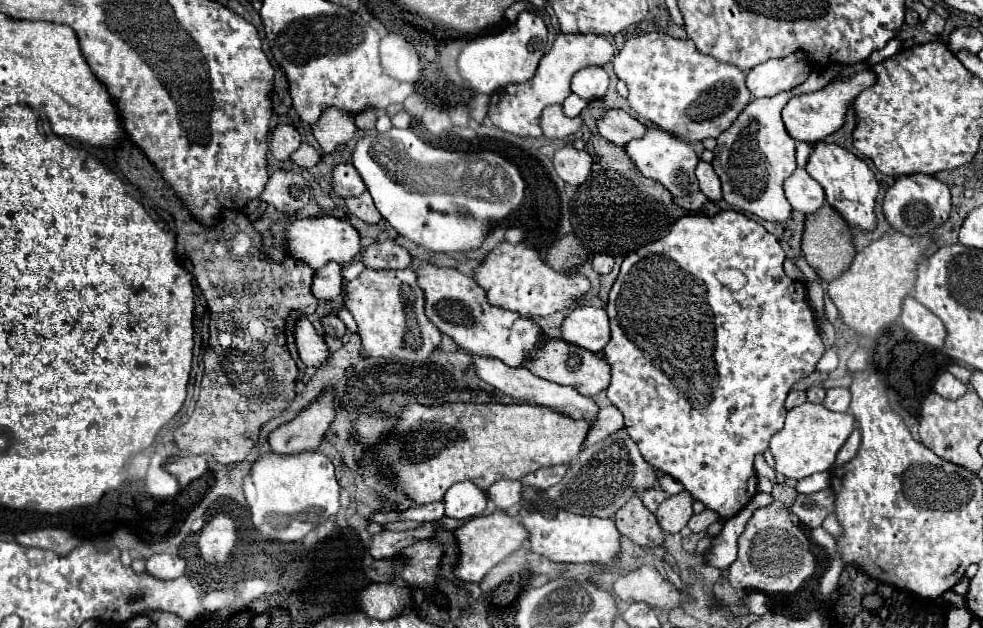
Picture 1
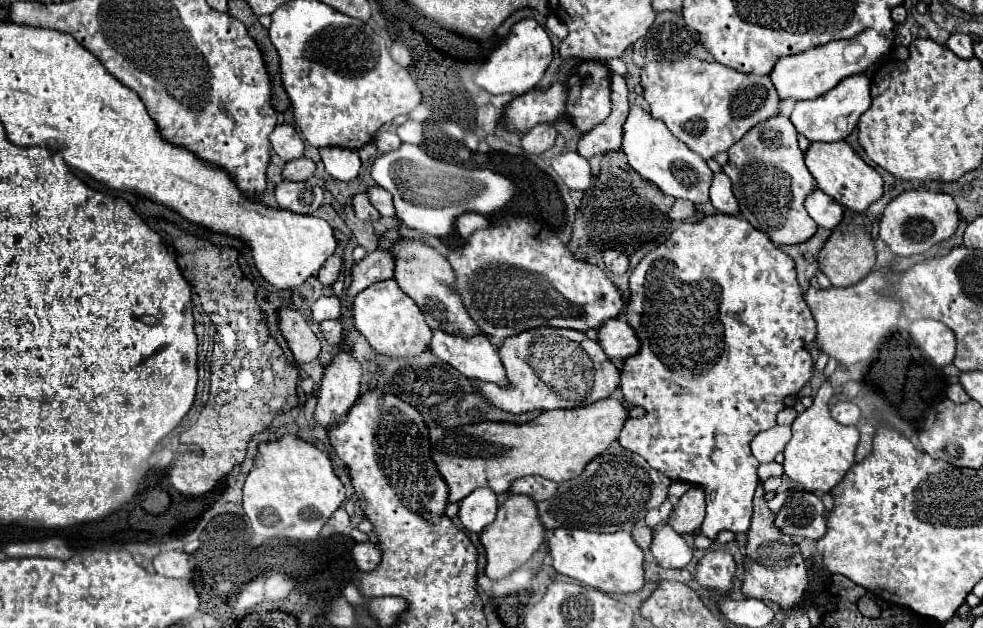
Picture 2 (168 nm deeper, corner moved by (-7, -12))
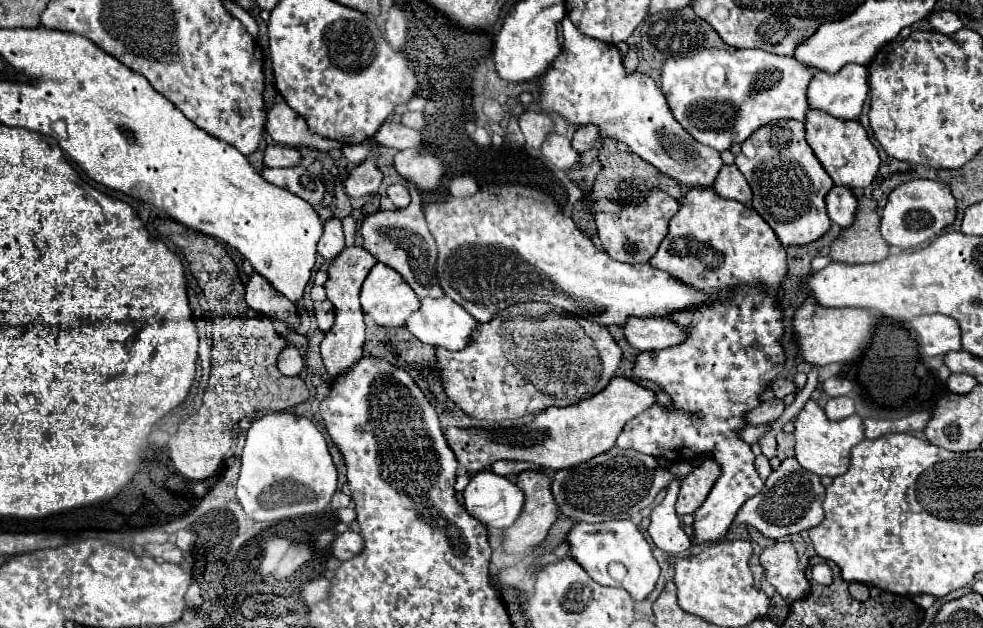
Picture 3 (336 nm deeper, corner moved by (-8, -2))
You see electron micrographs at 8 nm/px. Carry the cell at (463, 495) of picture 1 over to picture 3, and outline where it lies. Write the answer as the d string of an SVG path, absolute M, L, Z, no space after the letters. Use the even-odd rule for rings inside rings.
M494 472L474 474L470 478L470 484L466 486L466 490L462 492L462 496L464 496L464 508L468 510L468 514L472 518L480 520L484 526L496 528L496 530L510 528L524 508L524 492L506 476L500 476Z

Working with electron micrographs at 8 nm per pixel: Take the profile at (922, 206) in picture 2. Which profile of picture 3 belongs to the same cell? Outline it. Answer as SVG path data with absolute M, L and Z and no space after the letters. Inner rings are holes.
M910 180L896 186L890 192L882 212L882 236L890 246L910 250L938 236L946 226L954 222L954 218L956 218L956 200L944 182Z

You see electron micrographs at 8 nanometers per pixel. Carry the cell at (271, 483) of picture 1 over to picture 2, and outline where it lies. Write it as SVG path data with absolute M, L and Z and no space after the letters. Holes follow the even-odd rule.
M291 434L275 442L259 444L255 464L243 484L243 508L253 532L261 538L317 540L321 528L343 500L345 488L335 476L327 454Z

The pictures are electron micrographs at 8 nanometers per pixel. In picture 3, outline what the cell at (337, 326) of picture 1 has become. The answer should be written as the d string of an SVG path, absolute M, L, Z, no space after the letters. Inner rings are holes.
M330 300L324 302L314 302L314 312L316 312L316 320L322 332L328 332L334 324L334 306Z

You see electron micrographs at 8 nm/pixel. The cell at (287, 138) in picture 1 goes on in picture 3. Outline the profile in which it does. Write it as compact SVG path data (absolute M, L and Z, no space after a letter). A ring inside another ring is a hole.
M278 102L266 112L266 132L274 138L274 142L284 146L308 144L322 152L330 152L342 146L340 142L332 142L322 136L312 136L312 132L308 132L304 118L296 114L286 102Z

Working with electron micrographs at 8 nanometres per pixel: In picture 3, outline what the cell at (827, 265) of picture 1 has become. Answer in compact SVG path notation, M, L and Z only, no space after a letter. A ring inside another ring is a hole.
M858 198L856 220L832 242L830 258L846 264L880 262L890 254L888 242L880 234L878 206L872 198Z

